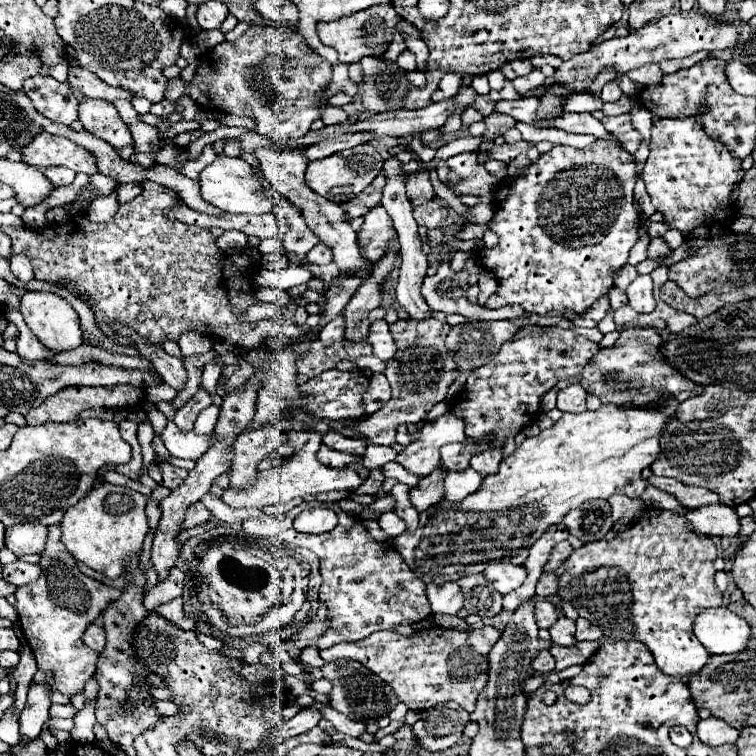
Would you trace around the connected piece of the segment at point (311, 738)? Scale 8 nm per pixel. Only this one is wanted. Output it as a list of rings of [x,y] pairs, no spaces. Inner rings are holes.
[[[314,727],[314,729],[310,729],[308,733],[302,733],[302,735],[296,735],[296,737],[288,739],[288,741],[286,741],[286,747],[292,749],[292,747],[296,747],[296,745],[300,745],[300,743],[320,743],[320,745],[330,745],[332,739],[330,739],[320,727]]]

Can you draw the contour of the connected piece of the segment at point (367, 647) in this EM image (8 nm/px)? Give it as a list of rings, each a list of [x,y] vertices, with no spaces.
[[[484,627],[474,631],[456,631],[456,629],[422,629],[412,637],[396,633],[396,629],[378,631],[362,641],[338,643],[320,651],[324,661],[350,659],[368,667],[372,673],[382,677],[402,703],[412,711],[430,709],[438,703],[456,701],[468,713],[474,711],[476,697],[484,689],[488,679],[488,653],[494,643],[500,639],[496,627]]]

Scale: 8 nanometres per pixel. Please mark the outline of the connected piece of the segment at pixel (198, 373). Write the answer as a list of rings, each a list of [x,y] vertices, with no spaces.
[[[210,349],[206,355],[192,355],[192,357],[186,357],[184,363],[186,363],[186,375],[188,375],[188,381],[186,381],[186,391],[182,391],[182,395],[176,395],[176,399],[170,401],[170,405],[174,409],[180,409],[200,387],[200,381],[202,381],[202,367],[206,363],[210,363],[218,353],[214,349]]]

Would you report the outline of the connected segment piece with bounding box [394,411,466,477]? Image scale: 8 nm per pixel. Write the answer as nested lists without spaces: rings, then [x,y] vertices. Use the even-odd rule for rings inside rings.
[[[452,411],[428,421],[420,429],[418,441],[410,443],[396,455],[396,463],[418,477],[426,477],[440,467],[440,447],[452,441],[464,441],[464,423]]]

